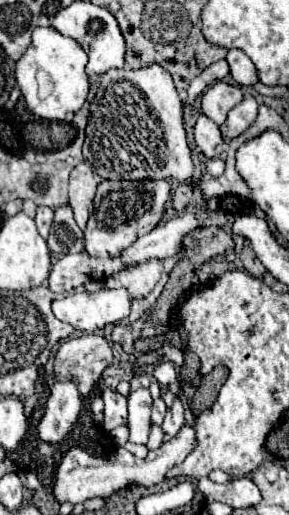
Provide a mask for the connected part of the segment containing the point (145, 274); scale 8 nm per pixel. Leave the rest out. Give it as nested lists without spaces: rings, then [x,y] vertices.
[[[152,258],[148,262],[128,266],[122,272],[112,274],[112,278],[106,280],[106,288],[126,288],[132,298],[142,298],[150,294],[150,290],[156,286],[162,274],[162,262],[158,258]]]

